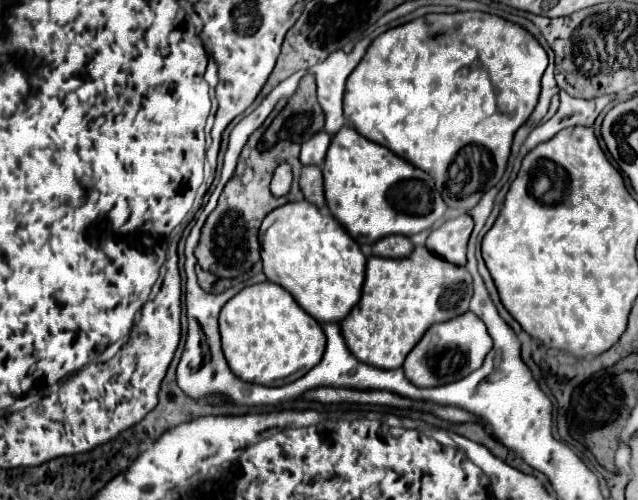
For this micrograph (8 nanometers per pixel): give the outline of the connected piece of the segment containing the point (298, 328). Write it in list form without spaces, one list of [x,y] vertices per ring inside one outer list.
[[[273,282],[253,284],[235,294],[221,308],[219,332],[223,354],[233,374],[245,382],[265,386],[287,384],[305,376],[323,358],[327,342],[321,324],[313,320],[285,288]]]

